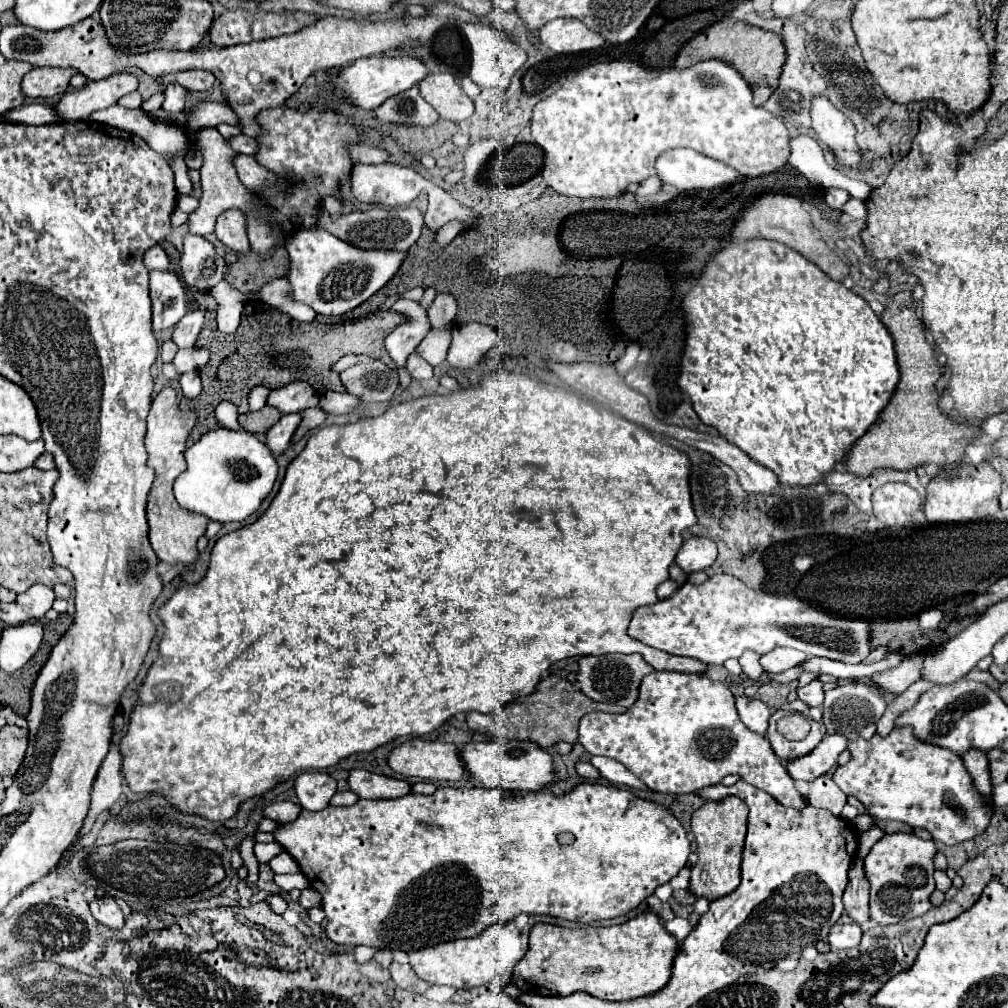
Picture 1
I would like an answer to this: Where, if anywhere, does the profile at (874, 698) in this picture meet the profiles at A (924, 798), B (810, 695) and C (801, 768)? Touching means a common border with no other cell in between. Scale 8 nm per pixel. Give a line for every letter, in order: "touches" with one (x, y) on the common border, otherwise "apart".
A: touches (863, 738)
B: touches (823, 699)
C: touches (837, 734)

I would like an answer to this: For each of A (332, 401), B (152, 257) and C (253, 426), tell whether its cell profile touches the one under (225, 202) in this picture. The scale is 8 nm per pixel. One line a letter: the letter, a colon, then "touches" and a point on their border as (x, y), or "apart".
A: apart
B: apart
C: apart

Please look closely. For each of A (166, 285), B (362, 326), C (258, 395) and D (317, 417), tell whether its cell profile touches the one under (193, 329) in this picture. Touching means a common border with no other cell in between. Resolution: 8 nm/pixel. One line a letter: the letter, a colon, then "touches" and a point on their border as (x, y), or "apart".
A: touches (180, 319)
B: touches (200, 329)
C: apart
D: apart

